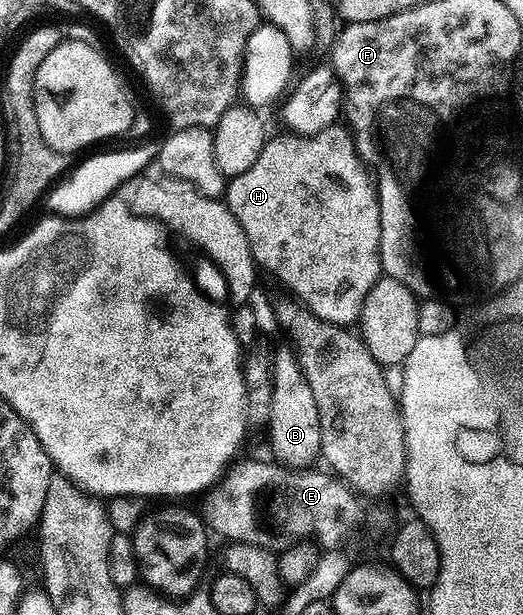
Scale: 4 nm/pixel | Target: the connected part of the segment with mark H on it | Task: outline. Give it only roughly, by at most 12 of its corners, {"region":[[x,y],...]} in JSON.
{"region":[[345,127],[267,139],[224,203],[255,265],[350,326],[383,275]]}

